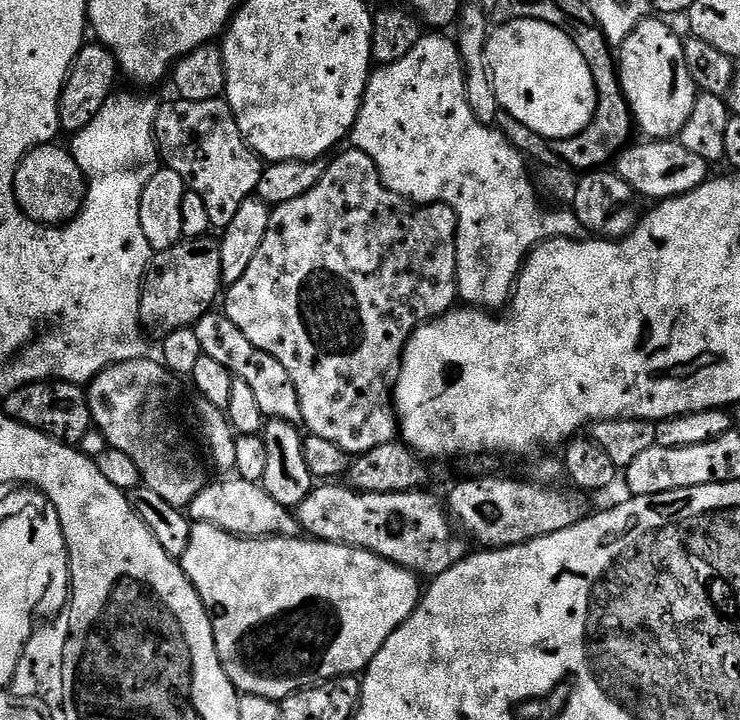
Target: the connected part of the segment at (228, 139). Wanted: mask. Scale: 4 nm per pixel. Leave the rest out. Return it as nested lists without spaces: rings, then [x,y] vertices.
[[[176,98],[173,101],[173,104],[161,103],[156,109],[156,143],[163,163],[175,170],[191,191],[200,195],[208,211],[209,225],[213,229],[223,230],[232,221],[234,214],[238,214],[238,206],[253,199],[254,193],[259,189],[265,165],[245,142],[227,99],[190,102]]]

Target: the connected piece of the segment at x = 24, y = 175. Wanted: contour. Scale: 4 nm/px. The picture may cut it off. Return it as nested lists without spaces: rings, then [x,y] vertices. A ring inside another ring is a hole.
[[[49,142],[33,148],[24,155],[14,178],[14,190],[20,209],[31,220],[45,226],[59,226],[73,220],[84,207],[86,181],[76,159],[67,147],[59,148],[59,143]]]

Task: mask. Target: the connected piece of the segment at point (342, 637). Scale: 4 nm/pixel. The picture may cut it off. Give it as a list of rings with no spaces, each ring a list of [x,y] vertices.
[[[193,523],[190,534],[190,546],[186,546],[186,554],[182,557],[182,567],[188,576],[188,581],[196,587],[200,601],[208,609],[212,618],[214,642],[218,650],[218,658],[230,678],[230,682],[241,693],[249,696],[264,696],[268,700],[283,701],[284,697],[299,692],[302,688],[325,680],[334,680],[341,676],[352,676],[363,673],[368,664],[382,650],[386,638],[398,630],[410,618],[410,614],[420,603],[422,584],[417,573],[382,558],[377,552],[367,552],[365,548],[354,548],[350,544],[332,544],[328,540],[315,538],[289,538],[286,536],[269,536],[267,538],[245,538],[231,536],[229,532],[214,527],[212,524]]]

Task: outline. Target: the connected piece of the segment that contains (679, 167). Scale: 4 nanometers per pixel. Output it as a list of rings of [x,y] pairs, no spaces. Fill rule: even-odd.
[[[649,139],[644,143],[648,144],[633,143],[625,147],[614,161],[616,175],[624,179],[641,197],[649,196],[652,202],[670,200],[673,196],[681,196],[702,186],[709,179],[709,161],[698,158],[698,154],[686,150],[686,146],[675,139]]]

